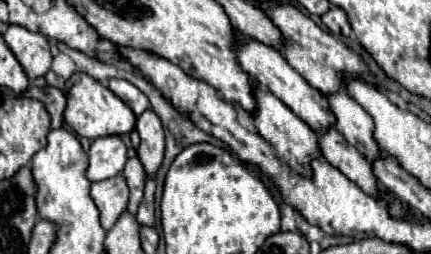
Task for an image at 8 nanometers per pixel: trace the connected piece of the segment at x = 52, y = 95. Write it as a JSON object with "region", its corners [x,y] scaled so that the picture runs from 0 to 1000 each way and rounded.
{"region":[[[72,339],[58,370],[95,394],[109,417],[109,433],[118,449],[118,504],[142,504],[146,441],[151,441],[151,417],[155,417],[155,386],[142,354],[132,354],[123,339],[104,339],[104,346],[77,346]]]}

